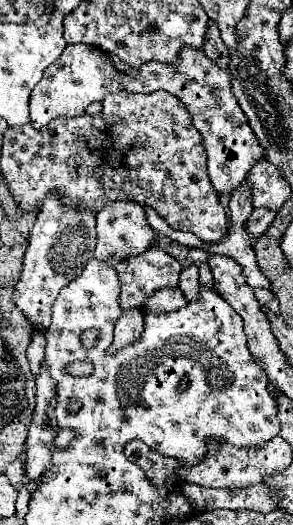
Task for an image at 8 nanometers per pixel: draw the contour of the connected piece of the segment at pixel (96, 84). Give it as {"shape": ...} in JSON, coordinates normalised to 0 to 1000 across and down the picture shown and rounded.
{"shape":[[[307,84],[225,88],[205,110],[150,133],[143,152],[102,179],[102,232],[116,244],[143,244],[191,221],[273,221],[300,198],[341,194],[362,175],[403,179],[416,171],[485,179],[567,171],[635,202],[662,244],[689,259],[689,278],[710,293],[710,335],[744,377],[792,370],[833,347],[860,309],[901,293],[894,278],[874,270],[874,255],[860,255],[860,244],[805,194],[805,183],[792,179],[785,141],[703,110],[689,95],[655,88],[628,88],[608,103],[608,118],[594,122],[498,118],[478,130],[451,130],[389,103]]]}

